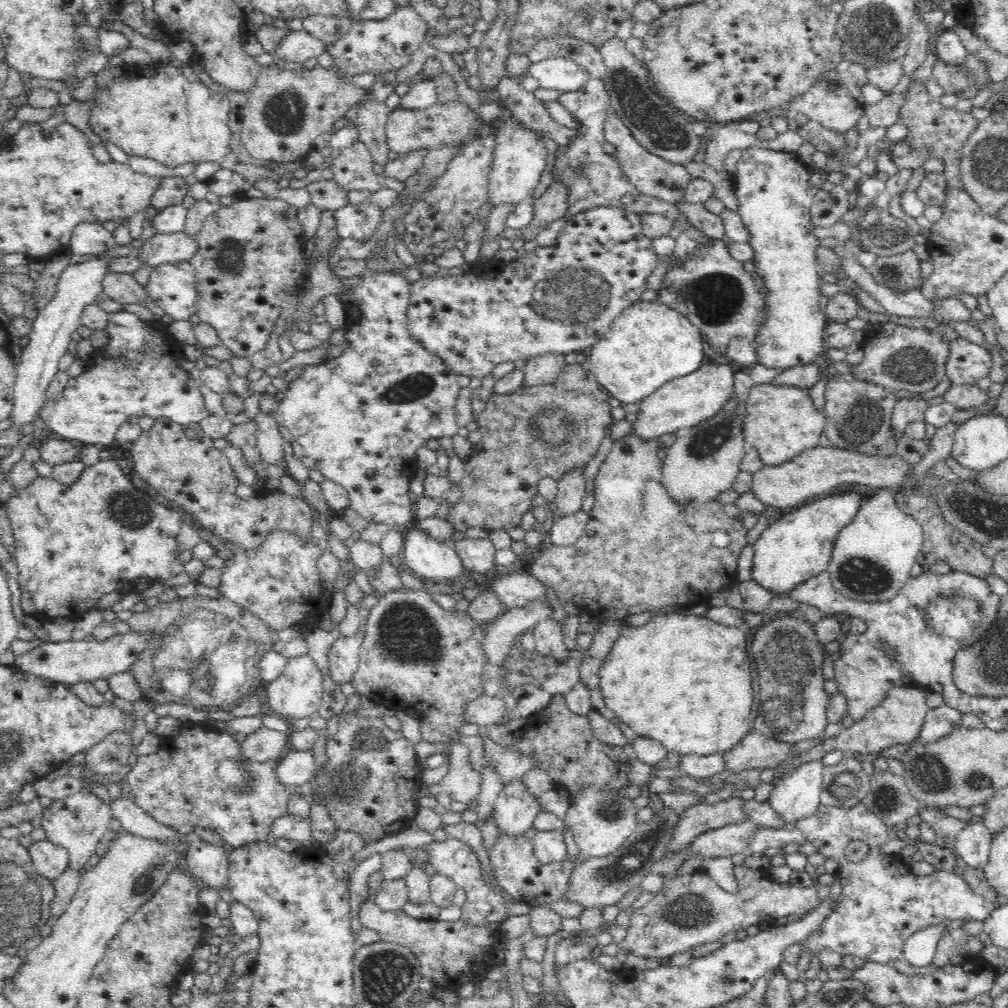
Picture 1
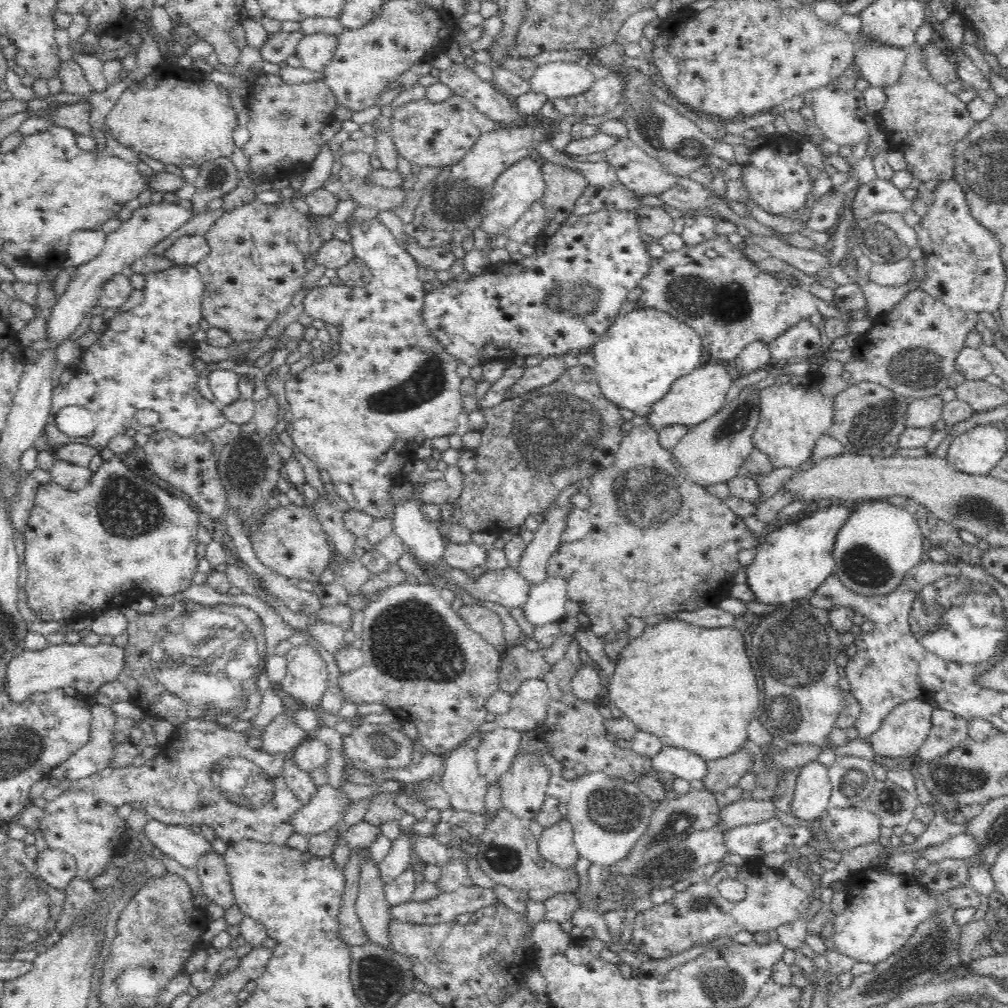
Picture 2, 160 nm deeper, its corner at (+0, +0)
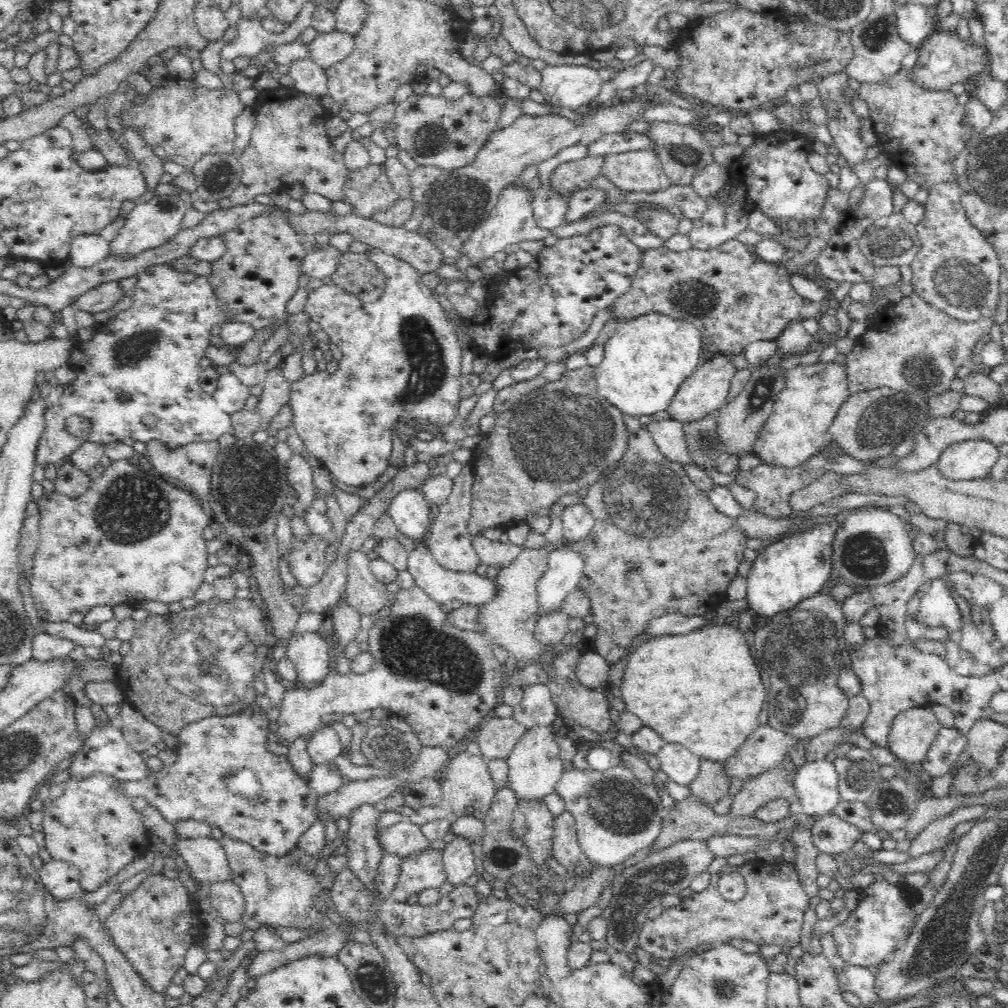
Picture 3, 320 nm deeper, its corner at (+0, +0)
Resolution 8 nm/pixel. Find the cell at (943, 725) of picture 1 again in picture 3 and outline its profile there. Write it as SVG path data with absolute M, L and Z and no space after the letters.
M941 725L921 762L923 771L931 777L942 776L955 766L967 744L967 735L958 727Z

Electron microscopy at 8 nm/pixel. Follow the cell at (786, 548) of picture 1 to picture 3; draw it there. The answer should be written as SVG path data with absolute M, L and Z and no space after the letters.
M830 520L824 524L814 524L809 530L794 536L782 536L778 542L767 542L760 549L747 576L747 599L750 612L761 621L778 612L788 613L805 599L826 591L833 579L833 544L838 522Z

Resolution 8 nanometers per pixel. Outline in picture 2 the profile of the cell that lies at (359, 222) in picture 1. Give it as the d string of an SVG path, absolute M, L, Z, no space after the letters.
M352 216L345 222L346 227L348 227L348 235L350 235L349 241L353 244L353 249L355 250L355 256L361 258L366 263L366 266L369 266L371 278L364 286L315 286L306 295L303 302L305 313L312 315L314 319L324 321L325 324L330 323L331 325L338 326L340 328L339 347L341 349L330 360L313 363L313 365L306 367L303 371L292 374L291 378L285 382L285 393L291 406L287 415L287 430L296 446L314 462L319 470L326 470L328 472L335 493L343 498L343 500L346 500L352 510L364 512L364 514L368 514L373 520L390 520L398 512L398 504L396 505L396 502L392 500L390 488L404 481L402 473L399 476L393 476L399 462L397 454L403 454L404 449L402 448L402 444L388 444L388 442L402 440L406 444L408 442L416 442L416 444L422 445L422 442L428 440L428 438L432 439L438 438L438 436L454 434L459 425L458 416L462 409L463 396L461 393L461 384L464 377L456 370L459 362L448 355L440 343L434 342L434 339L430 338L430 333L422 327L420 309L423 308L421 301L424 289L422 288L423 282L418 279L418 263L413 256L409 254L406 248L402 248L398 244L394 234L390 232L388 226L385 226L384 222L378 219L378 217L361 218L361 216L356 216L356 218L353 218Z

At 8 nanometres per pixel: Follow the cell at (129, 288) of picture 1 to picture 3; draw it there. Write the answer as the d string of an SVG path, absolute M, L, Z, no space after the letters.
M119 281L99 284L81 294L74 302L74 307L90 313L104 312L111 309L125 294L129 293Z

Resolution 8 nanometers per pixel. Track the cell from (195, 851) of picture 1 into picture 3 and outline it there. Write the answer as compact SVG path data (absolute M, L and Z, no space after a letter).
M231 877L210 880L210 902L227 922L236 922L245 914L242 893Z

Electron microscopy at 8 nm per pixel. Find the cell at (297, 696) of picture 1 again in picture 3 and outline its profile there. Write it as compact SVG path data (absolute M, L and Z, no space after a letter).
M318 632L296 635L287 642L286 658L295 665L295 685L311 689L334 671L328 642Z

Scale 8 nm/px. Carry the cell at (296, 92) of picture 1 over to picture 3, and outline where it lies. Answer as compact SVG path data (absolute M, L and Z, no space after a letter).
M274 84L270 90L261 92L252 107L255 114L252 138L248 148L245 148L239 158L243 169L240 185L230 196L218 202L220 209L254 204L256 196L281 192L296 182L302 183L308 192L317 192L332 201L346 200L345 182L350 173L343 163L342 152L334 153L334 149L330 147L325 127L329 113L323 108L321 99L321 94L304 93L294 87L283 87L277 84Z

